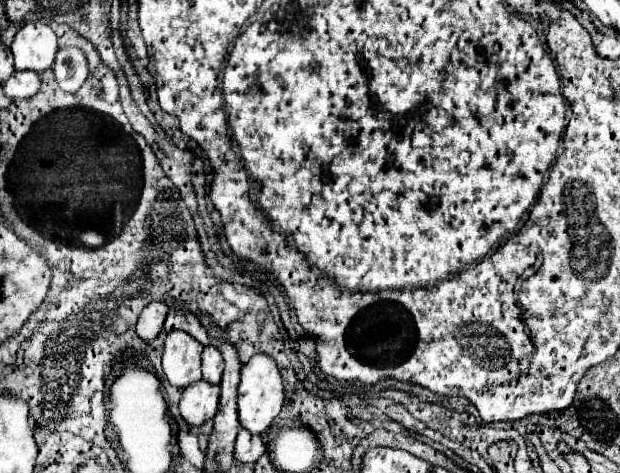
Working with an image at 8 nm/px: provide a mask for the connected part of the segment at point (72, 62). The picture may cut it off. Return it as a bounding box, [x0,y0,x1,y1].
[54,47,88,93]

